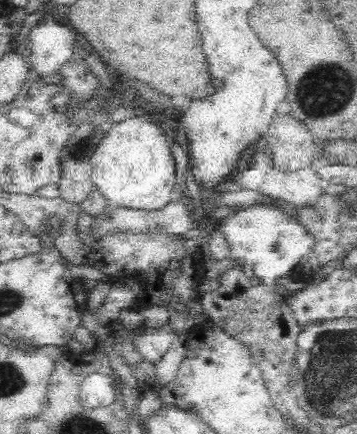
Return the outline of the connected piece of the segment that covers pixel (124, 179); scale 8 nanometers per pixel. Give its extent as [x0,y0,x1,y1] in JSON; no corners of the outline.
[90,109,177,211]

